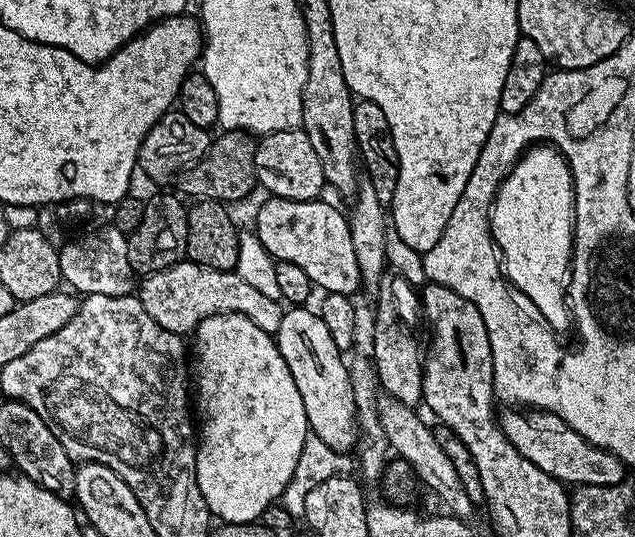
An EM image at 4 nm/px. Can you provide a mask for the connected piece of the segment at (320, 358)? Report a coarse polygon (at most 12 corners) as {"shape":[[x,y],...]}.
{"shape":[[306,305],[276,342],[310,431],[343,453],[360,439],[350,369]]}

